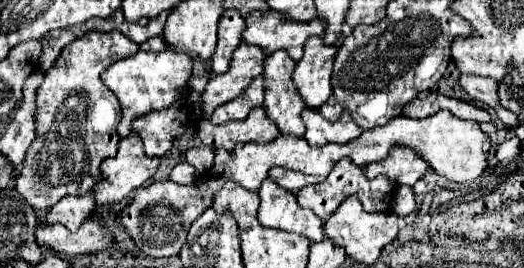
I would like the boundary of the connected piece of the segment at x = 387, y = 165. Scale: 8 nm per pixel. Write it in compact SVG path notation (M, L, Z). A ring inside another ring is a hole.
M393 148L393 152L389 152L385 160L369 164L365 168L365 174L367 178L385 174L397 186L401 184L413 186L419 178L423 178L427 168L429 166L425 164L425 160L421 160L421 156L415 156L411 148Z

